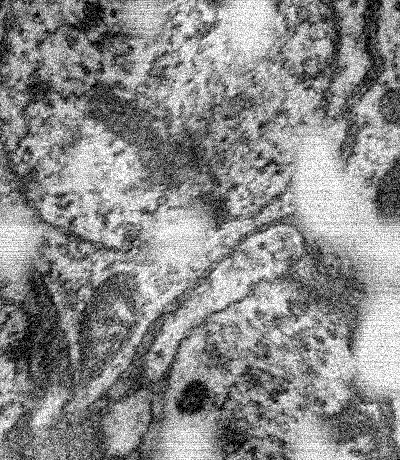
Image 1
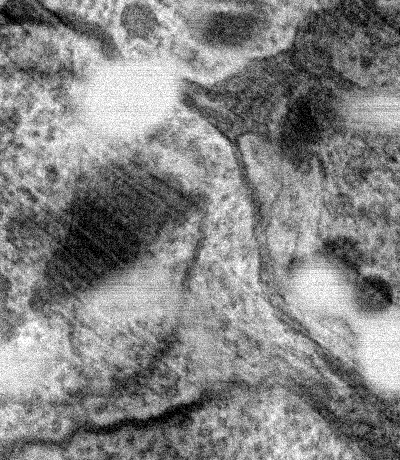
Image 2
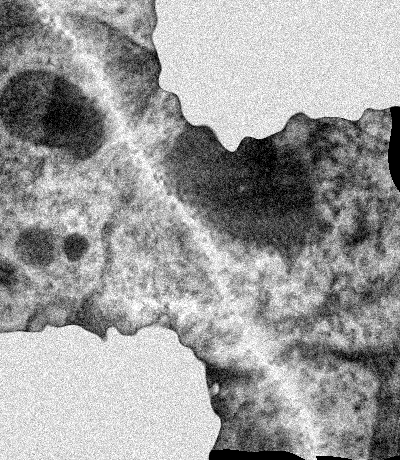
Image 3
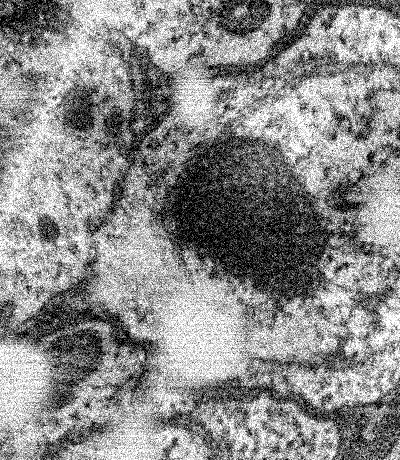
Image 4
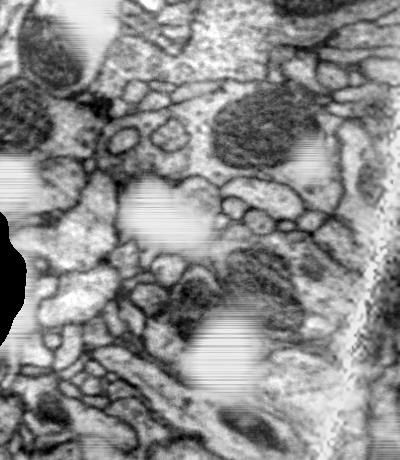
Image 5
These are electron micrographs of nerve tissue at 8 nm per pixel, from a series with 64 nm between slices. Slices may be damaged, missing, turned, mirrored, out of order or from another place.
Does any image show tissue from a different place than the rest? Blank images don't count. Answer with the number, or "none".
5

